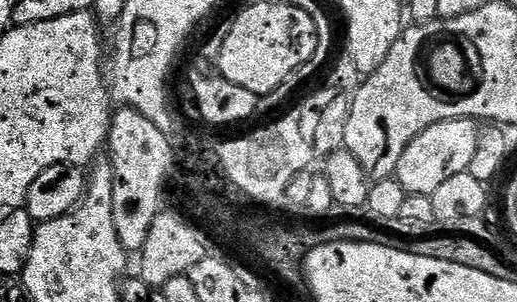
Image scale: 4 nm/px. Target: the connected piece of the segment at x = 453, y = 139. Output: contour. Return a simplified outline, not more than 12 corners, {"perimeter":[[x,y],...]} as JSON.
{"perimeter":[[478,122],[427,127],[399,155],[406,194],[432,195],[475,158]]}

